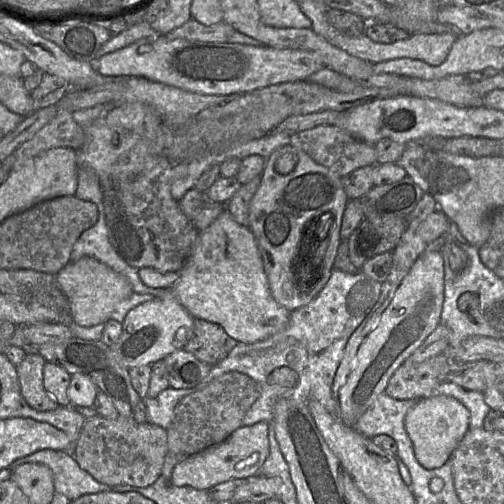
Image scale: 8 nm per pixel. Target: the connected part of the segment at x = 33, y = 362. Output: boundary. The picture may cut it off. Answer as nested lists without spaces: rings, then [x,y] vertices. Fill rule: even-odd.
[[[37,350],[26,353],[22,362],[16,366],[20,390],[30,407],[37,411],[52,411],[59,407],[43,385],[43,369],[46,360]]]

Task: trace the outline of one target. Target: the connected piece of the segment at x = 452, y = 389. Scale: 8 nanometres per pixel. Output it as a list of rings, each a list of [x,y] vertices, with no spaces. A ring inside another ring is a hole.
[[[447,380],[438,386],[436,393],[453,397],[468,409],[470,413],[468,428],[475,429],[484,426],[485,417],[491,408],[485,402],[481,392],[467,390],[458,384]]]

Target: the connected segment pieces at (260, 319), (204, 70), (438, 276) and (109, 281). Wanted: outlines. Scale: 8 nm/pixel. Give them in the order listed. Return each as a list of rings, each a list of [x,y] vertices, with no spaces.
[[[227,209],[209,227],[199,231],[186,262],[177,273],[172,293],[180,304],[195,319],[220,325],[237,342],[261,341],[282,331],[288,325],[291,312],[276,302],[270,292],[254,234],[248,227],[237,223]]]
[[[148,36],[92,62],[103,77],[143,77],[153,82],[203,95],[232,95],[268,86],[306,80],[324,67],[312,51],[281,49],[234,42],[206,43]]]
[[[428,248],[411,267],[398,287],[391,303],[381,315],[379,322],[360,345],[354,366],[338,396],[338,417],[347,425],[354,427],[357,420],[372,402],[386,389],[395,371],[440,325],[444,302],[444,260],[440,250]]]
[[[82,257],[69,262],[55,276],[69,300],[74,323],[84,327],[108,321],[119,304],[134,292],[125,276],[92,257]]]

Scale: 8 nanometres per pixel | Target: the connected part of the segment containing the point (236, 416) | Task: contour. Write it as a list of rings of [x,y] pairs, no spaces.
[[[230,371],[212,380],[205,388],[182,398],[167,428],[167,453],[161,475],[171,481],[174,467],[186,458],[225,441],[236,429],[260,395],[260,385],[248,375]]]

